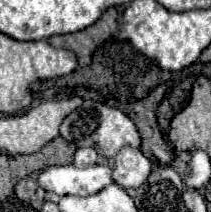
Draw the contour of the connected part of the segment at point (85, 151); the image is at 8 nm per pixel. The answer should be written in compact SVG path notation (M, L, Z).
M79 147L75 151L75 161L73 163L77 167L85 167L85 165L95 165L97 159L99 159L99 155L97 155L97 151L93 147Z

